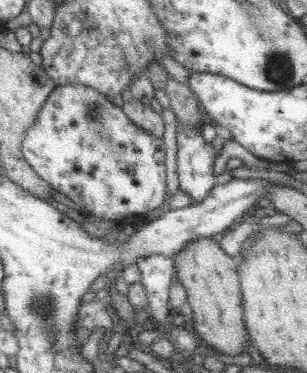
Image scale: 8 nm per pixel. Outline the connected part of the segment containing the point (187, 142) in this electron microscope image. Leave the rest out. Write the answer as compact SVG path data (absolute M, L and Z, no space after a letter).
M180 123L176 134L179 190L197 203L216 183L212 169L217 153L210 143L203 141L197 128Z

